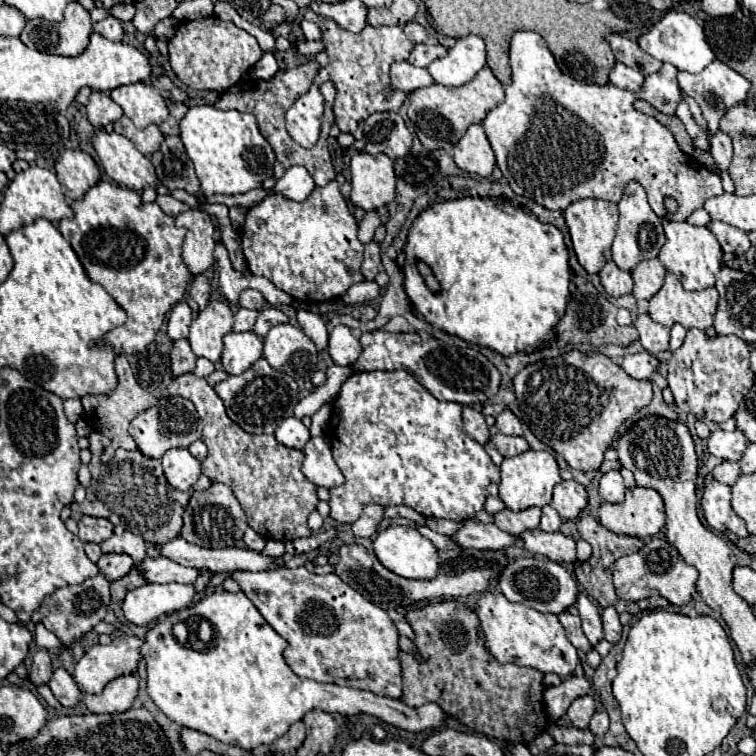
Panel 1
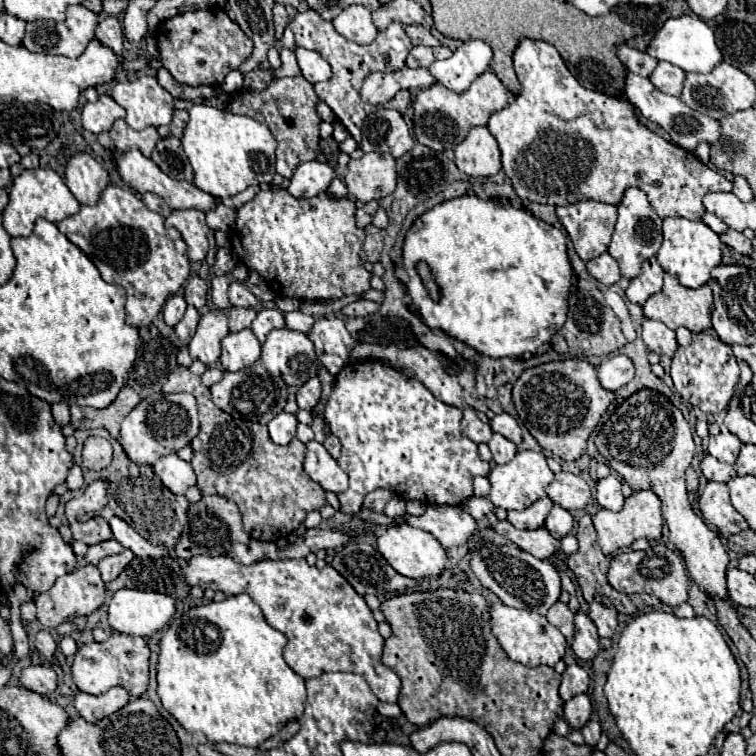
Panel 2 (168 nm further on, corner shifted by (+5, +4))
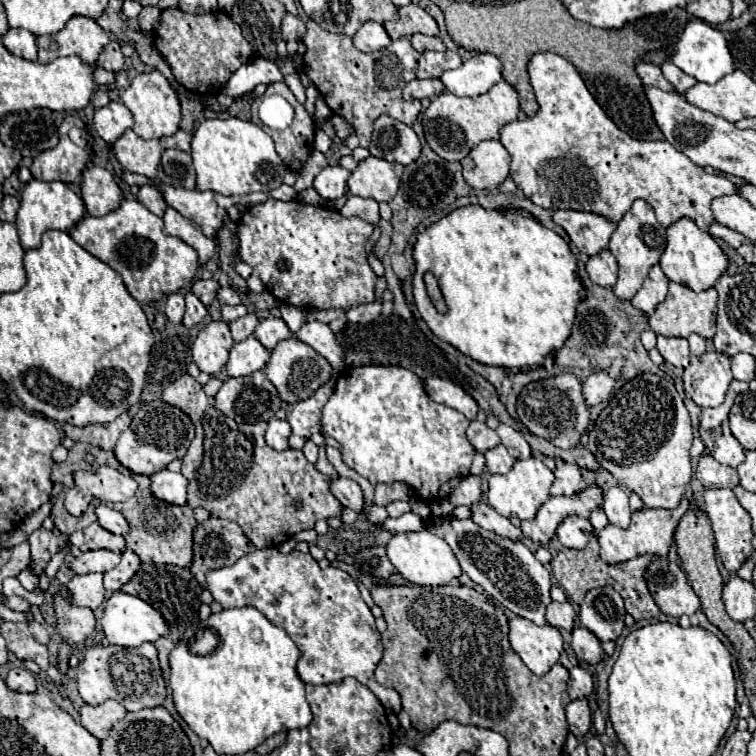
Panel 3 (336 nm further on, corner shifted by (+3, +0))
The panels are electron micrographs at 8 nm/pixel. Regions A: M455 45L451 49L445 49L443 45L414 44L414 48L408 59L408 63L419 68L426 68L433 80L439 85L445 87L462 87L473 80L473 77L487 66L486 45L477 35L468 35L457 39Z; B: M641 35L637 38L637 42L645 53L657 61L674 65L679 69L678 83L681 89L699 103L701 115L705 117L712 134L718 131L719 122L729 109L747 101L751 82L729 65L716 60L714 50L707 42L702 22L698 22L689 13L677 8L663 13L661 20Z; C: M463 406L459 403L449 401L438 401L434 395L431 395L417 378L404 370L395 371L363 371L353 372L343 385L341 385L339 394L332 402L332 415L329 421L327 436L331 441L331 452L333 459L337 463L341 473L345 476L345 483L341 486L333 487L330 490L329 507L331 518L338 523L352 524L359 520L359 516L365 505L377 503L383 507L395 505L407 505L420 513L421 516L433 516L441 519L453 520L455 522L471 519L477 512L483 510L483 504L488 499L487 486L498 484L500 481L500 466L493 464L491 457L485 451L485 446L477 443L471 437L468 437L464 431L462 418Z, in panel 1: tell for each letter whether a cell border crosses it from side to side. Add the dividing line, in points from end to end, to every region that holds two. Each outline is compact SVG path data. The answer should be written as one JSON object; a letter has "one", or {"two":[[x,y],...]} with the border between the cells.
{"A":{"two":[[448,49],[444,56],[433,60],[425,67]]},"B":{"two":[[715,60],[698,72],[694,73],[686,70],[680,72]]},"C":"one"}

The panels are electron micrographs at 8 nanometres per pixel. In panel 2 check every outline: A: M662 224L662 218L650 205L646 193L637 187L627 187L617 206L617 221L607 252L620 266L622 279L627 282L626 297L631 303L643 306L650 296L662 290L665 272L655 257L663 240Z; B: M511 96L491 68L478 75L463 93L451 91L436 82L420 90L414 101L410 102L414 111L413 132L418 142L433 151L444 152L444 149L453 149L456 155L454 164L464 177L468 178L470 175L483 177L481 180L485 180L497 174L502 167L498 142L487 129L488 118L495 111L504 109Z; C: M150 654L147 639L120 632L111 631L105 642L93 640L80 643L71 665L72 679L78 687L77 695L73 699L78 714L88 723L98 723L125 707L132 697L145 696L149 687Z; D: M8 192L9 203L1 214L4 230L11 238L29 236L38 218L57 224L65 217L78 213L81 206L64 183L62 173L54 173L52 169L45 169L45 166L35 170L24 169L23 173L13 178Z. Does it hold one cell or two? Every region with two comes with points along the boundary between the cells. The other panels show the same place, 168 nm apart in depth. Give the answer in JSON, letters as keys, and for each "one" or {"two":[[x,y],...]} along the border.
{"A":{"two":[[654,256],[650,256],[641,265],[637,275],[630,278],[627,282]]},"B":{"two":[[486,126],[477,125],[472,127],[453,149]]},"C":{"two":[[78,691],[98,694],[110,686],[120,684],[129,692],[131,697]]},"D":"one"}

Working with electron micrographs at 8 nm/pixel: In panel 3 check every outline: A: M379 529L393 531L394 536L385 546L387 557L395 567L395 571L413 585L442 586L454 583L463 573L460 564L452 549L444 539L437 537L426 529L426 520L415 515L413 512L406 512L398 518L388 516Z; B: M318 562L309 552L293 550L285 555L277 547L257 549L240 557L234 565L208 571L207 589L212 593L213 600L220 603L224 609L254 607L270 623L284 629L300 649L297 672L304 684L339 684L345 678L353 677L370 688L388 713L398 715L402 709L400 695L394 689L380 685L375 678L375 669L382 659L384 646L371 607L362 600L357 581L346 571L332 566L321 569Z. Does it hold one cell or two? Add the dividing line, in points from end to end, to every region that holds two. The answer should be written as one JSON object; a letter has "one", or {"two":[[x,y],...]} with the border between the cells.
{"A":{"two":[[425,528],[409,531],[394,534]]},"B":"one"}

